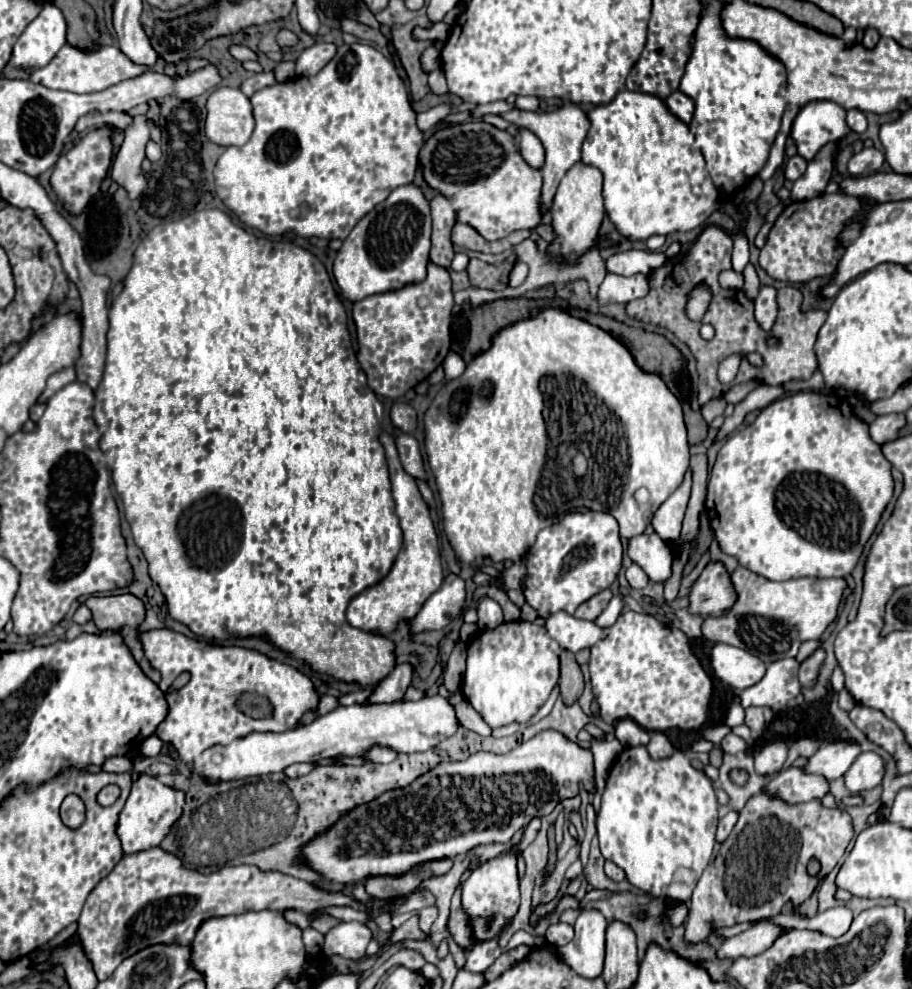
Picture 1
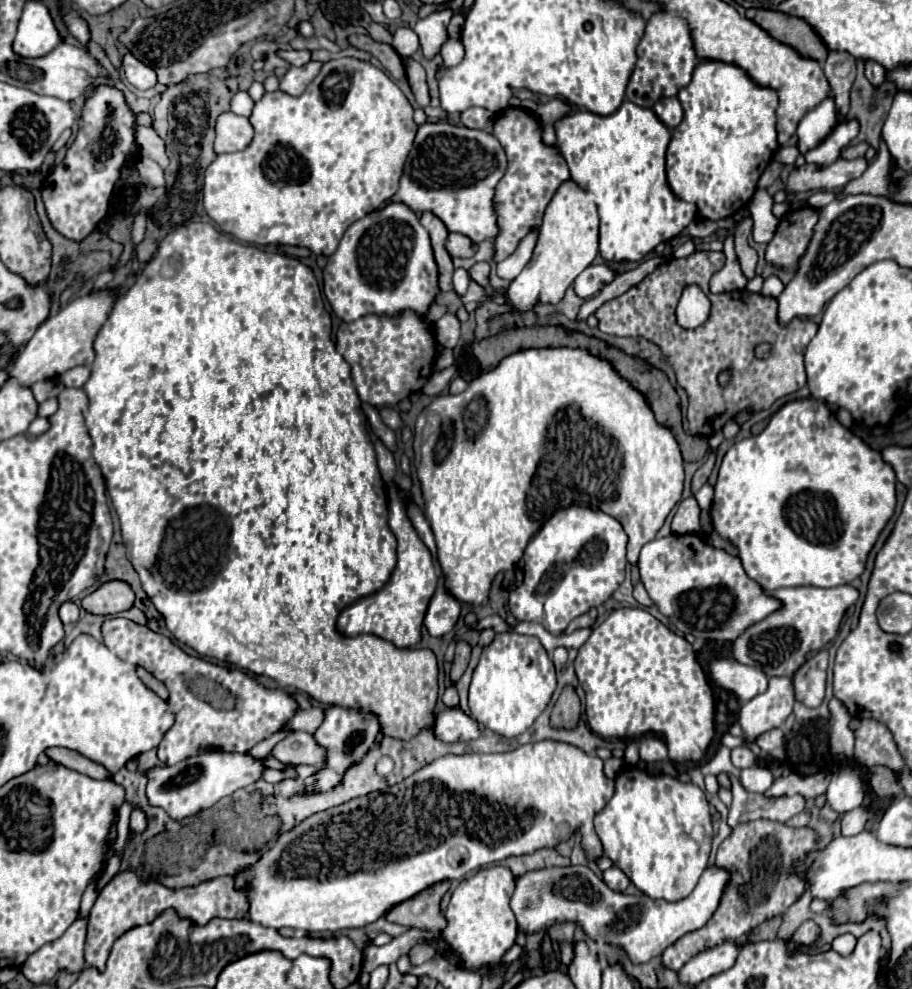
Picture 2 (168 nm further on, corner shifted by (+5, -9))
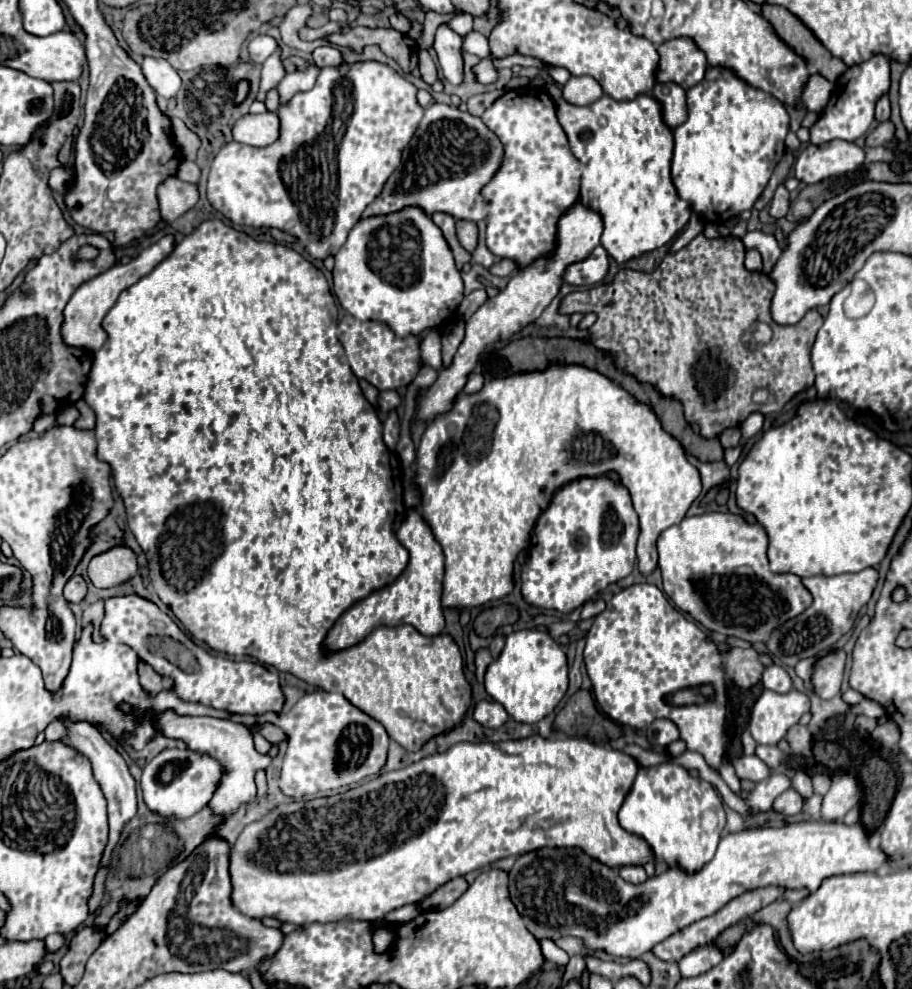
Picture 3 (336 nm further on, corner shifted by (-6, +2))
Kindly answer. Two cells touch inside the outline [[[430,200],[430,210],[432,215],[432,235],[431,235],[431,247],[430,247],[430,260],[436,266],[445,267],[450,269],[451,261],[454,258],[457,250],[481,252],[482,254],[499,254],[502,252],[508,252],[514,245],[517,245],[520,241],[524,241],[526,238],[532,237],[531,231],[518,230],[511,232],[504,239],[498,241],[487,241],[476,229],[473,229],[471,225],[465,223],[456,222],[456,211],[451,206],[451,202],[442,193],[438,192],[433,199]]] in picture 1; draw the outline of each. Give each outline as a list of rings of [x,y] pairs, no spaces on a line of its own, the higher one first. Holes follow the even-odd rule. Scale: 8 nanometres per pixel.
[[[438,192],[430,200],[432,215],[432,235],[430,260],[436,266],[450,269],[451,261],[457,249],[452,243],[452,230],[456,223],[456,211],[451,202],[442,193]]]
[[[456,222],[452,230],[452,243],[454,243],[455,249],[481,252],[482,254],[508,252],[514,245],[530,237],[532,237],[531,231],[518,230],[511,232],[507,237],[504,237],[504,239],[487,241],[487,239],[484,239],[471,225],[460,222]]]

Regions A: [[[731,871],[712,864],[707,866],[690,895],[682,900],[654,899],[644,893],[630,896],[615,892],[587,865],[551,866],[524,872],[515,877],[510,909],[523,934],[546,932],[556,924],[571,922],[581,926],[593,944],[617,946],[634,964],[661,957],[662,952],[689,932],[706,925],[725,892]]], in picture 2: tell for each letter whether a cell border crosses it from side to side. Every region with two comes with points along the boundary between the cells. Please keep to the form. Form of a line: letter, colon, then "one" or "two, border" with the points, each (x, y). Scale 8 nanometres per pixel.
A: one

